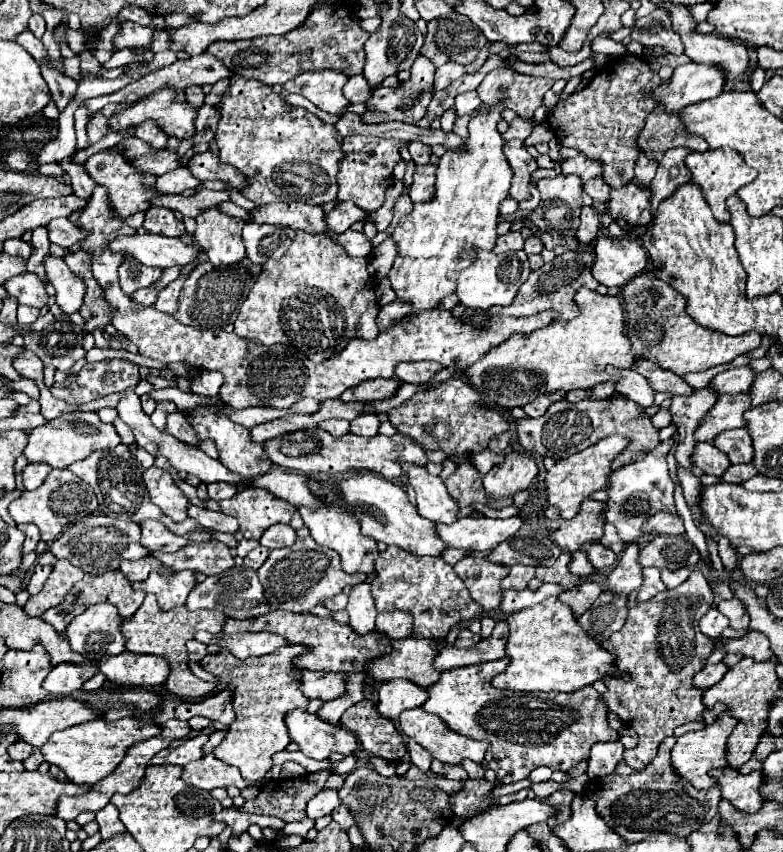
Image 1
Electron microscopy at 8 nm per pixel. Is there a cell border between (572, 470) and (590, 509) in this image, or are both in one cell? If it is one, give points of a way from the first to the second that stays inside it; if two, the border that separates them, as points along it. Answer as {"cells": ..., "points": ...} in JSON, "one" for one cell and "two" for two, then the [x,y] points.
{"cells":"two","points":[[547,505],[557,507],[558,513],[564,519],[571,519],[579,512],[583,500],[590,497]]}

